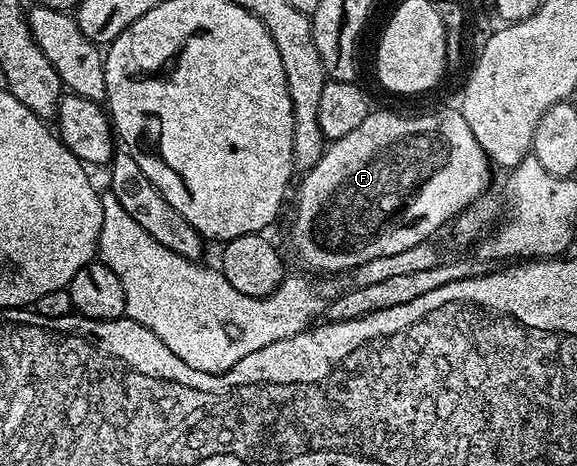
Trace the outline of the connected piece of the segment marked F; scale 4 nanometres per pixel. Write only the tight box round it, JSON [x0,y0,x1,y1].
[292,108,494,275]

